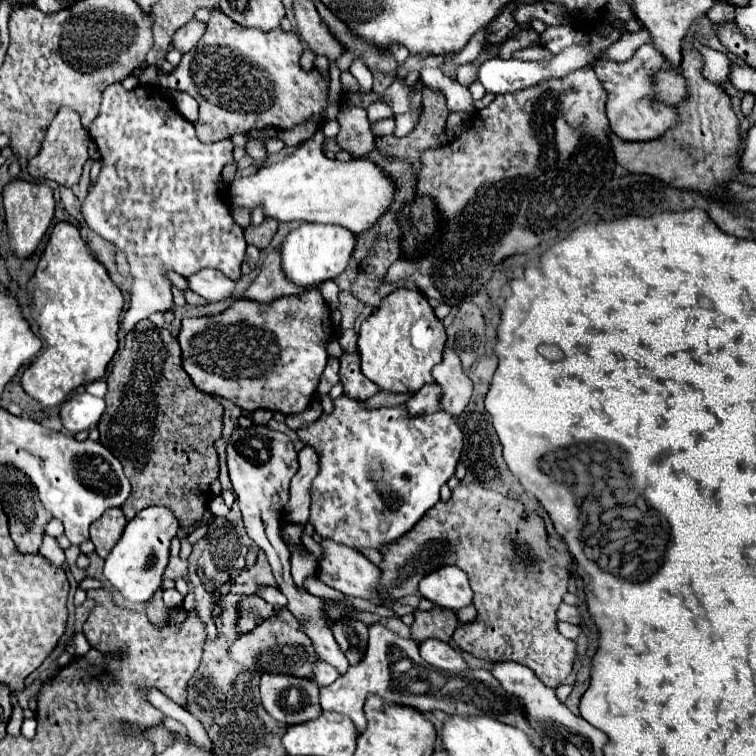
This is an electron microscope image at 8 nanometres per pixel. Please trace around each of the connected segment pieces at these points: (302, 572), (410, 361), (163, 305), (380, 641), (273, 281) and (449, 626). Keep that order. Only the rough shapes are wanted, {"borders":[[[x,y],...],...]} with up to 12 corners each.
{"borders":[[[292,552],[292,576],[304,590],[304,578],[318,568],[316,558]],[[394,290],[362,322],[362,374],[434,384],[447,335],[426,296]],[[160,88],[104,90],[80,210],[122,248],[122,322],[172,306],[166,270],[242,276],[244,230]],[[370,626],[364,660],[320,688],[366,730],[370,694],[418,712],[490,716],[542,740],[488,670],[438,670],[414,640]],[[280,254],[264,260],[244,298],[268,304],[304,290],[284,280]],[[452,610],[414,612],[412,638],[448,642],[458,628]]]}

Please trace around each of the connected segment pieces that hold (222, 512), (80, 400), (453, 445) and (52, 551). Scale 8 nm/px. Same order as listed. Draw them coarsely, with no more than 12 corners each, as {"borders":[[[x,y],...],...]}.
{"borders":[[[221,495],[209,502],[209,509],[214,516],[226,516],[229,508]],[[74,394],[60,420],[68,432],[96,428],[104,398]],[[348,396],[298,436],[320,458],[310,524],[382,550],[440,500],[446,412]],[[44,536],[40,554],[54,566],[64,566],[58,542]]]}

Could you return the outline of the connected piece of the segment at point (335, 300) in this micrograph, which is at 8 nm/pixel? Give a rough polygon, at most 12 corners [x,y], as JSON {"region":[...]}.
{"region":[[332,280],[319,288],[330,308],[339,306],[338,286]]}

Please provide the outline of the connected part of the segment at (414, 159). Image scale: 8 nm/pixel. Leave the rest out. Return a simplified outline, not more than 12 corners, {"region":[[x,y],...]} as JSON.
{"region":[[424,90],[420,124],[404,138],[376,138],[384,156],[406,158],[440,148],[450,114],[442,92]]}

